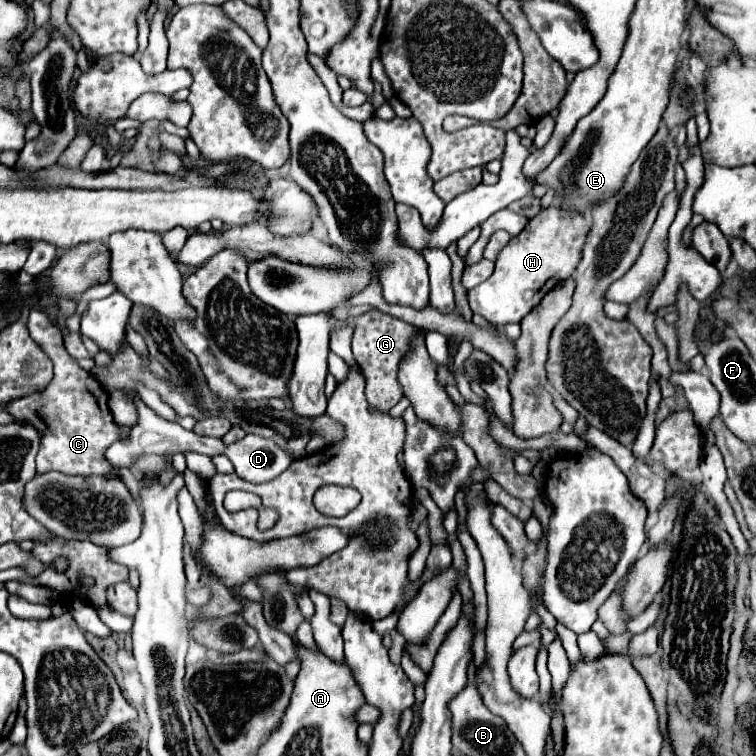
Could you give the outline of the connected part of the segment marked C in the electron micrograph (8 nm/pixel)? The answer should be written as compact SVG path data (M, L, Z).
M33 309L29 313L27 327L29 335L51 357L55 365L55 377L45 391L11 401L5 409L15 415L17 421L25 421L39 431L41 449L37 453L37 471L61 471L65 475L111 475L113 467L105 461L103 451L119 439L119 433L111 419L111 409L107 407L109 393L91 373L83 371L75 359L69 357L63 347L63 335L59 327L49 321L45 313Z

